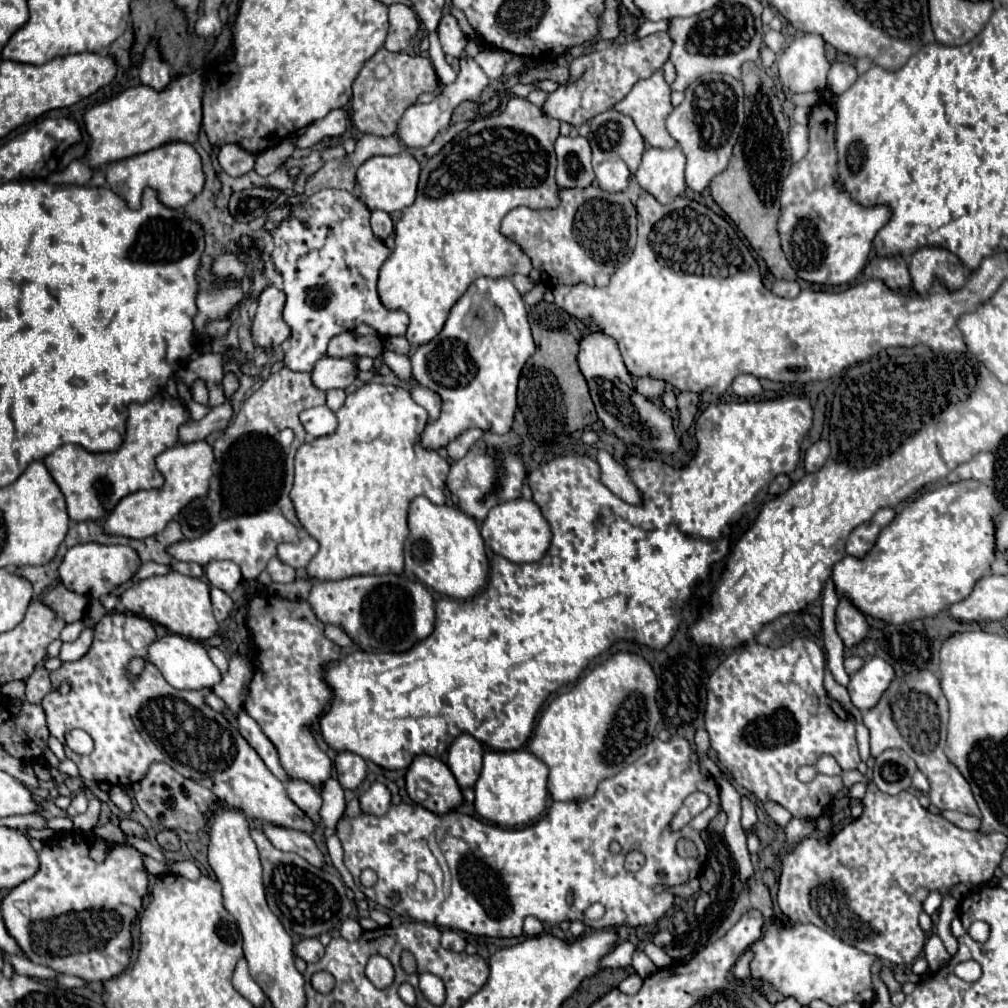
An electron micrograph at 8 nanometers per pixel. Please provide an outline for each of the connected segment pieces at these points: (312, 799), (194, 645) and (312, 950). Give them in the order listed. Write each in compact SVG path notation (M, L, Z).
M289 780L287 794L313 822L321 822L319 810L321 810L323 800L321 800L321 794L311 784L299 782L299 780Z
M167 634L157 638L155 644L149 648L149 660L161 670L165 680L177 688L177 690L201 690L201 688L213 688L221 680L221 672L207 656L207 650L201 642L189 640L177 634Z
M303 938L297 946L295 946L295 954L299 958L303 958L305 962L317 962L323 958L325 946L319 942L319 938Z

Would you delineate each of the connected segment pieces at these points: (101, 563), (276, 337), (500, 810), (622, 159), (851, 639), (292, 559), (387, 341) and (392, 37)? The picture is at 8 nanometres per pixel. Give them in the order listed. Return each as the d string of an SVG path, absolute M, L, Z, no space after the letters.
M77 544L69 548L61 566L59 566L59 580L65 588L77 594L89 594L91 598L101 598L109 594L119 584L127 582L139 570L139 556L133 548L127 546L105 546L105 544Z
M269 286L259 294L259 306L253 322L255 346L271 352L289 338L291 330L281 318L283 306L285 306L285 294L275 286Z
M525 748L515 752L485 752L481 776L473 786L477 814L505 828L523 826L539 818L547 802L547 774L547 766Z
M607 110L597 114L591 122L589 122L589 144L593 150L593 170L599 182L599 188L603 188L605 192L623 192L629 186L631 176L635 174L643 150L645 150L645 140L639 134L635 122L617 112L617 110Z
M839 596L839 606L837 606L837 634L843 640L843 644L847 648L857 646L859 642L863 642L863 638L869 632L869 626L865 622L865 616L849 602L849 598Z
M301 536L301 540L297 540L297 542L279 544L277 558L291 568L305 568L309 564L309 560L317 554L317 550L319 550L319 544L315 538Z
M395 336L395 338L383 338L383 346L387 350L393 350L393 352L399 352L399 354L409 354L409 342L403 338L403 336Z
M395 4L395 8L389 8L389 36L385 40L385 48L391 52L405 50L417 28L419 22L415 12L411 8L403 8L403 4Z

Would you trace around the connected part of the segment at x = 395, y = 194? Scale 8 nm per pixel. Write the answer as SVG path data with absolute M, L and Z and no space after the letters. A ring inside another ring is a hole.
M411 154L375 156L359 166L355 178L361 188L359 200L367 206L369 212L375 212L375 210L395 212L415 202L415 192L417 192L417 182L419 182L419 162Z

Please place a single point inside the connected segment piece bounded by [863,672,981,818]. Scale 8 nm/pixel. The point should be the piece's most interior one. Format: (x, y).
(912, 715)

